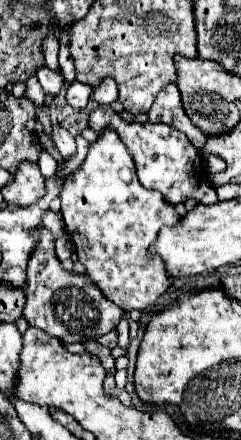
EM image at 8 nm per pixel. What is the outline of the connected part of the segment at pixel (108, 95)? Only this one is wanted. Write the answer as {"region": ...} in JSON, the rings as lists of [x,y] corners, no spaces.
{"region":[[[105,78],[101,80],[101,86],[93,88],[93,96],[95,102],[99,104],[111,104],[117,100],[117,84],[113,82],[113,78]]]}

